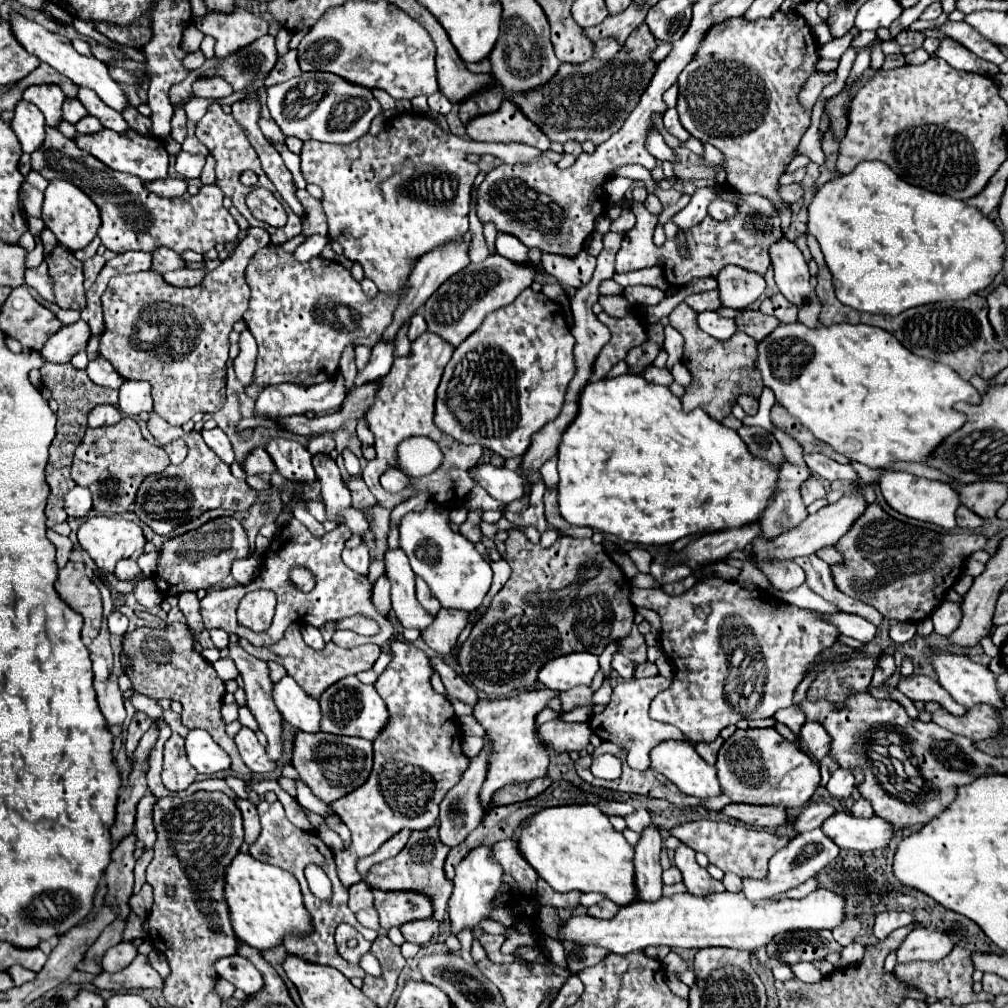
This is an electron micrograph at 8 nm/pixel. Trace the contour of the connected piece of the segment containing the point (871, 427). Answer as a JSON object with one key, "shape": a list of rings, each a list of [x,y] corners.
{"shape":[[[789,323],[789,325],[779,325],[767,339],[763,339],[763,343],[759,343],[759,371],[763,375],[763,383],[767,387],[773,389],[775,399],[779,405],[783,405],[789,413],[793,413],[795,417],[801,419],[801,423],[805,427],[811,429],[811,433],[825,441],[827,445],[831,445],[837,453],[845,455],[849,461],[857,461],[863,463],[871,469],[885,469],[889,467],[889,463],[895,461],[917,461],[917,463],[925,463],[925,459],[929,459],[929,455],[945,441],[945,437],[949,437],[951,433],[959,431],[965,423],[965,415],[955,411],[953,405],[957,401],[965,401],[971,405],[979,405],[981,403],[981,395],[975,391],[975,387],[969,381],[963,381],[955,371],[951,371],[949,367],[943,367],[939,363],[931,363],[929,359],[919,359],[917,355],[911,355],[911,351],[907,351],[889,331],[883,331],[879,327],[871,327],[871,325],[835,325],[835,327],[819,327],[819,329],[809,329],[803,327],[801,323]]]}

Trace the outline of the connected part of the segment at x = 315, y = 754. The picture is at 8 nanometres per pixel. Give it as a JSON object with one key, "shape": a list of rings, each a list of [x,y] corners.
{"shape":[[[297,733],[293,765],[309,789],[325,803],[331,803],[367,781],[373,767],[373,743],[361,737],[339,737],[331,733],[307,735]]]}

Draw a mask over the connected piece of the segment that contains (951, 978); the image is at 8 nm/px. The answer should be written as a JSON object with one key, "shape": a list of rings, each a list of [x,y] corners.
{"shape":[[[955,947],[951,955],[947,955],[947,959],[939,959],[935,963],[929,961],[915,961],[911,965],[901,965],[895,967],[895,975],[907,983],[911,983],[913,987],[919,987],[919,991],[927,993],[929,999],[937,997],[937,999],[951,999],[955,1005],[967,1005],[973,1001],[993,1001],[991,995],[987,995],[985,991],[975,993],[973,991],[973,969],[971,969],[971,959],[969,959],[969,951],[963,947]]]}

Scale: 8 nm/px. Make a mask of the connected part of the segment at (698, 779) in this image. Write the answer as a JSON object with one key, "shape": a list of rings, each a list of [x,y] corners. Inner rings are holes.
{"shape":[[[661,743],[651,751],[651,769],[663,773],[685,795],[699,799],[721,795],[715,767],[707,765],[697,755],[693,743]]]}

